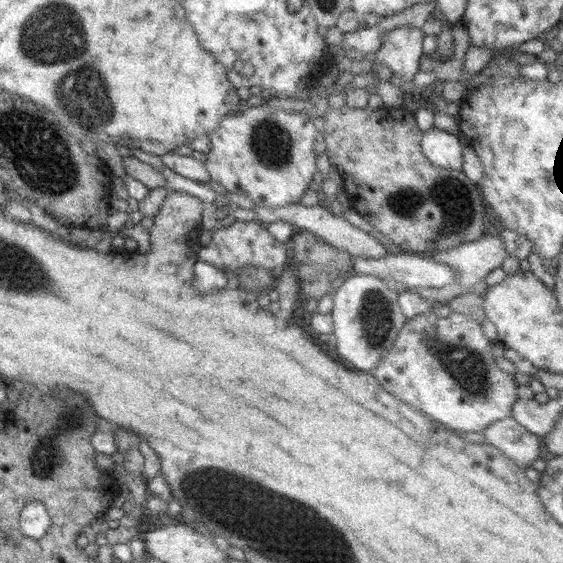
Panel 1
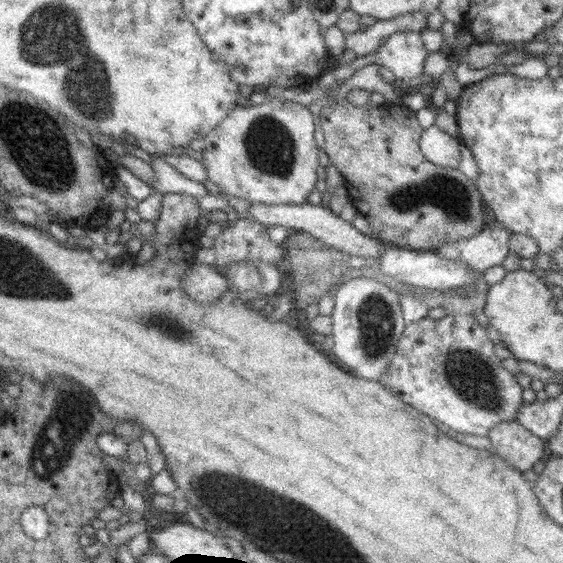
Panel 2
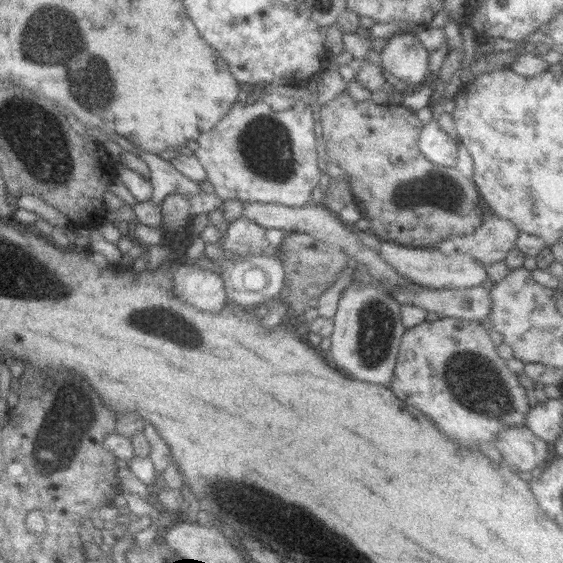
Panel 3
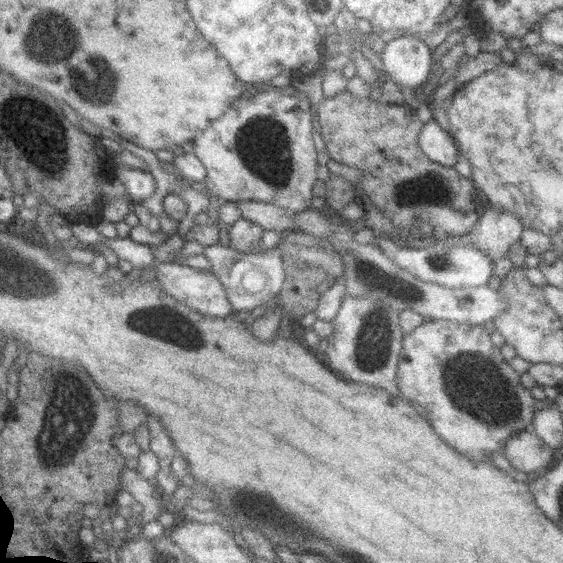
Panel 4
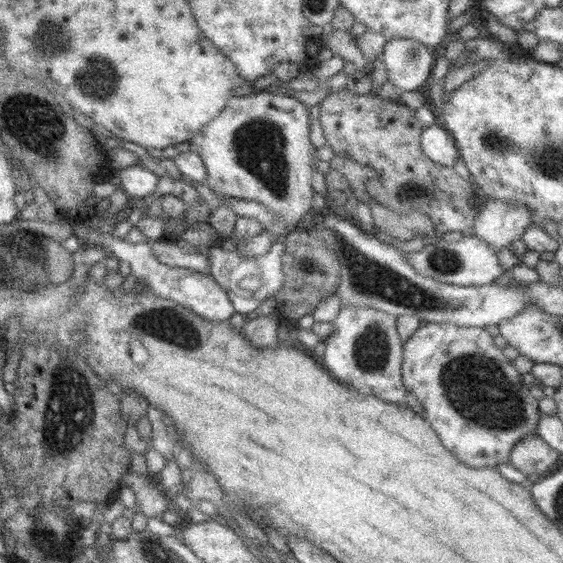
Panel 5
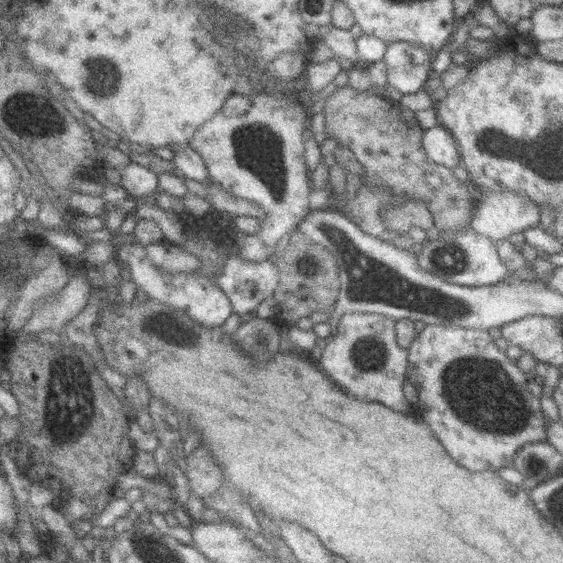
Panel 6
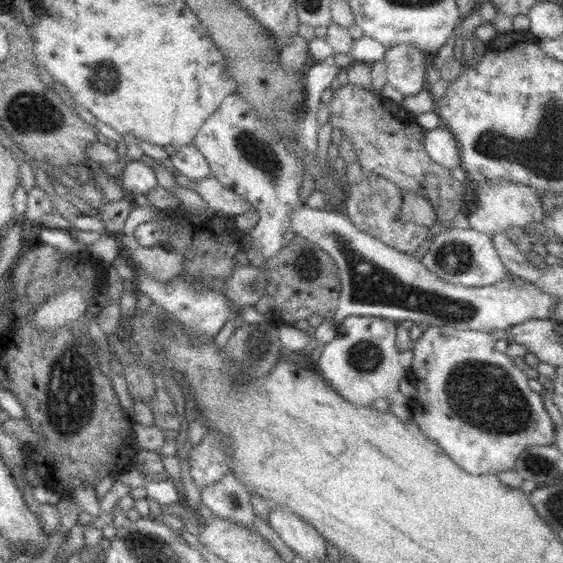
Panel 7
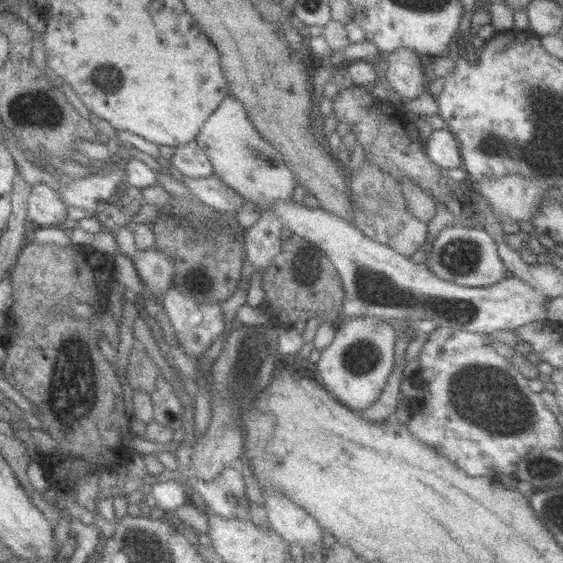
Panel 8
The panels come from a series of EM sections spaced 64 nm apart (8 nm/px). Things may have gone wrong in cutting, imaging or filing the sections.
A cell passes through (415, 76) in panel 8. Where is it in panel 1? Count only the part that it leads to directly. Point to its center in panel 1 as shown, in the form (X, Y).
(401, 52)

